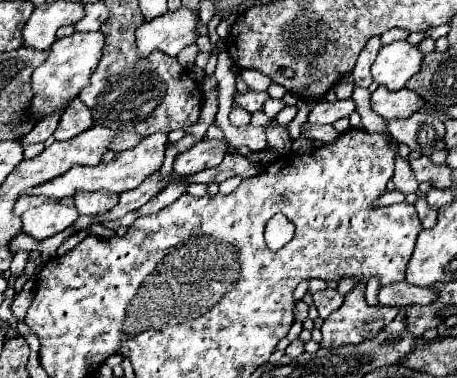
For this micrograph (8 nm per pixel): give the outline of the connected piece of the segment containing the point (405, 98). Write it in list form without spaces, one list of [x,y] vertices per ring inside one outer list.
[[[380,86],[376,92],[372,92],[372,110],[380,114],[384,120],[408,118],[410,114],[422,108],[424,108],[424,100],[408,88],[392,92],[386,86]]]

